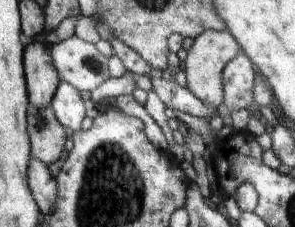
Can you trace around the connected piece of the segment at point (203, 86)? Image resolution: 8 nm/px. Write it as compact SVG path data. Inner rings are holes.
M206 30L199 34L195 39L190 50L187 51L187 57L184 61L187 78L187 88L190 92L201 100L210 104L212 108L218 108L223 102L223 84L222 73L224 67L234 56L238 56L241 51L241 46L238 46L238 41L229 33L228 30L218 32L215 30Z

